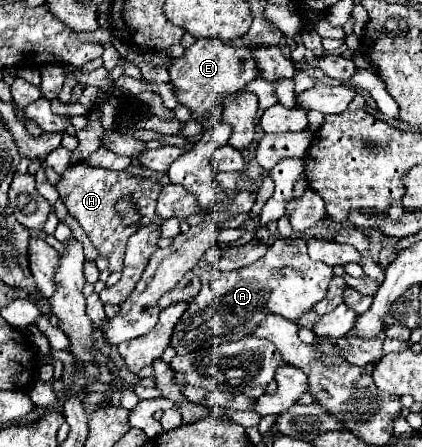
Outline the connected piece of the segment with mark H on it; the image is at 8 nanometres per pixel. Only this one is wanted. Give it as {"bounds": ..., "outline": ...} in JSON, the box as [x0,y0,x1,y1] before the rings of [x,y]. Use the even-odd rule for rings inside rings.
{"bounds":[57,162,163,286],"outline":[[[77,162],[61,174],[57,188],[59,188],[59,194],[61,194],[69,214],[81,224],[81,228],[87,232],[87,236],[91,238],[91,242],[99,250],[99,254],[109,258],[111,276],[107,280],[107,286],[113,286],[121,278],[127,240],[137,230],[137,226],[123,224],[123,216],[115,210],[115,204],[119,198],[129,198],[129,200],[133,200],[135,208],[139,210],[139,206],[141,206],[139,200],[157,200],[163,186],[155,178],[139,178],[129,172],[113,172],[113,170],[105,170],[105,168],[93,168],[87,162]]]}

